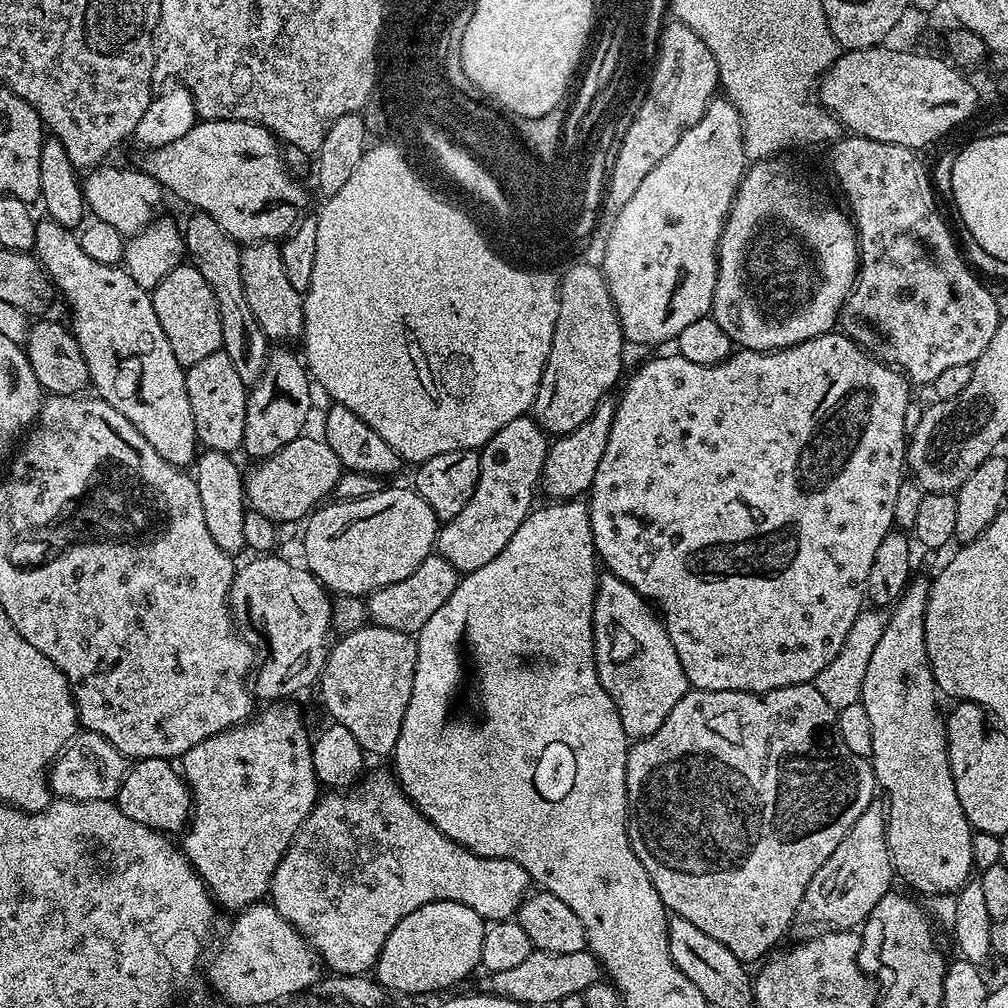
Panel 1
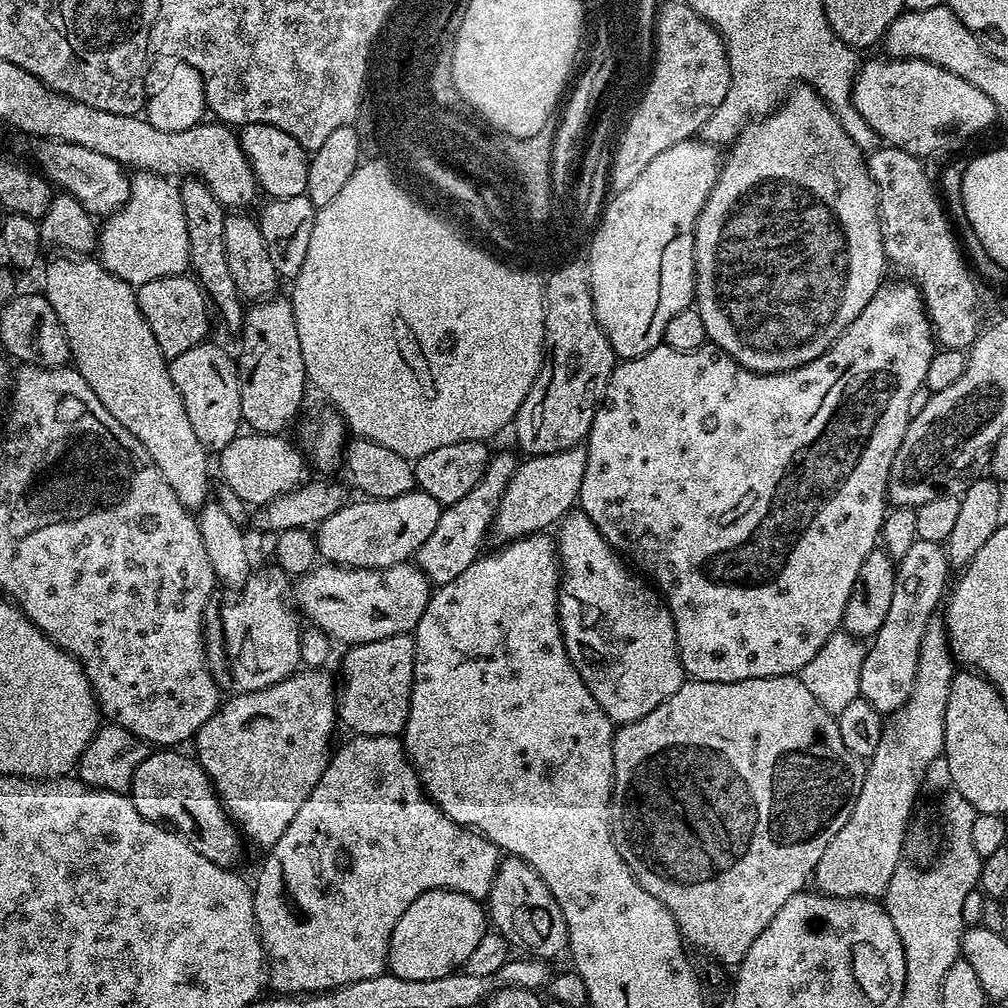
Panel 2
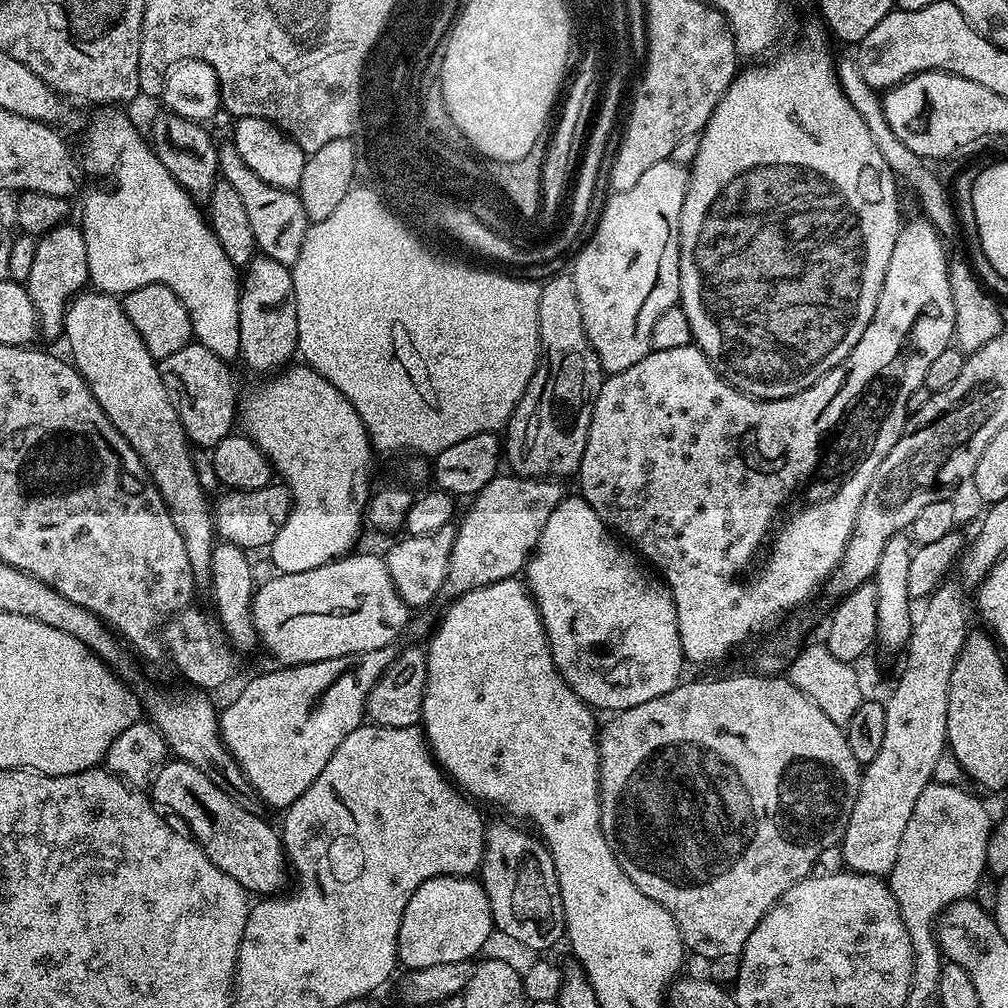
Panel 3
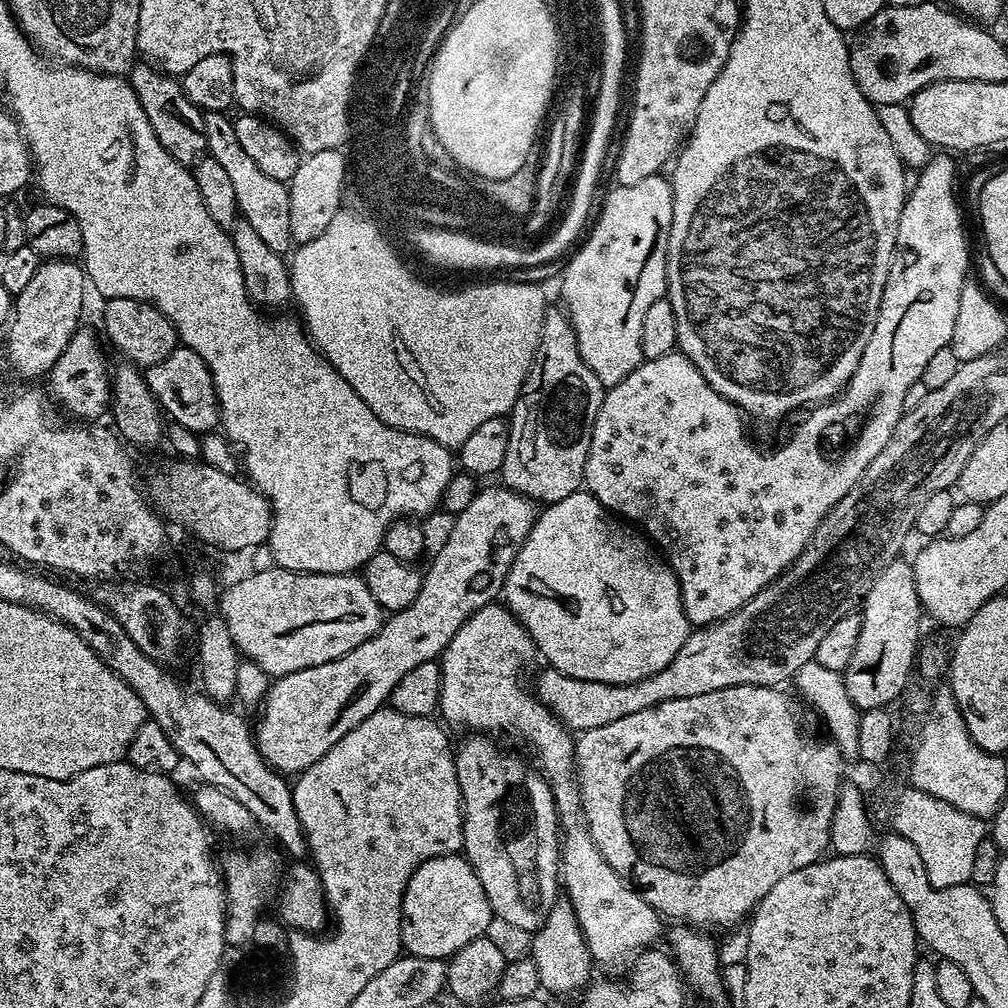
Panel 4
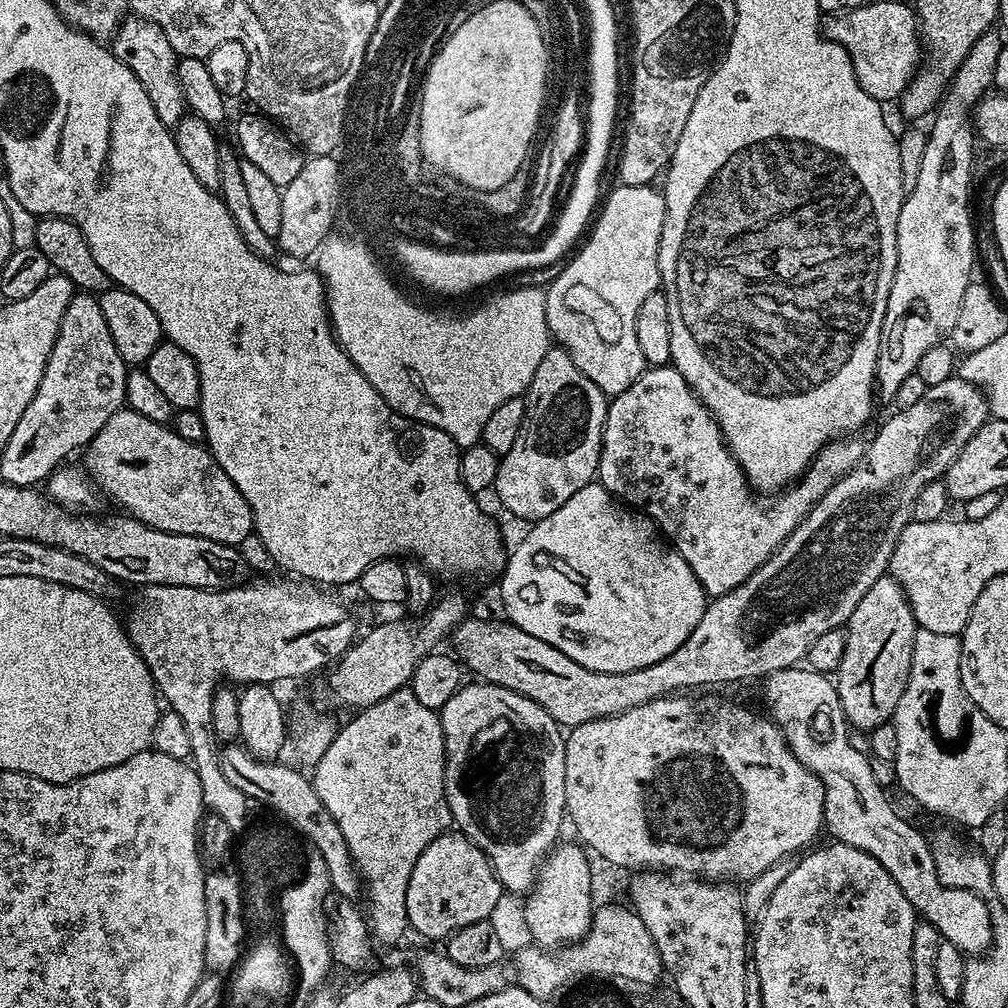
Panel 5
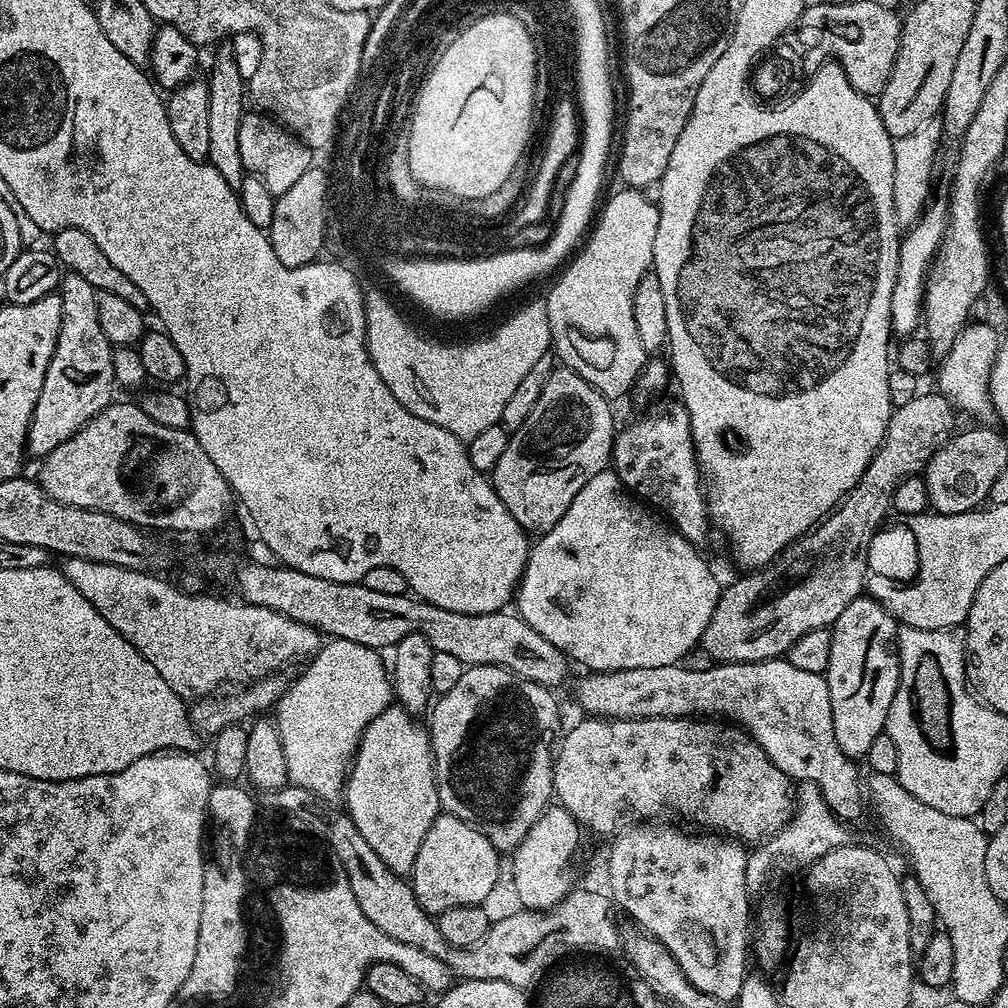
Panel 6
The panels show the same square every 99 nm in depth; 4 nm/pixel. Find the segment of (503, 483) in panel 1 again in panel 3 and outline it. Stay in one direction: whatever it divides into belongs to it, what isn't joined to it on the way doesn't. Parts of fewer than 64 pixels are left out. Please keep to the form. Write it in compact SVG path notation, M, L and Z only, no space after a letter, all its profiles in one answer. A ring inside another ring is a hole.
M444 524L437 532L427 532L421 536L405 535L405 540L392 544L388 552L383 553L386 570L390 570L390 578L409 609L424 610L437 595L441 595L450 566L450 550L454 550L456 529L452 524Z

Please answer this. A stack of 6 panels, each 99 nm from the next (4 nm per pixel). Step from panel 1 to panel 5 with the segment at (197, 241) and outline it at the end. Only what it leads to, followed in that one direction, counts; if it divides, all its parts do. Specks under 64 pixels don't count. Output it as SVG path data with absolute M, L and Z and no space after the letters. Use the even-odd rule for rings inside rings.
M135 14L125 15L124 21L116 29L116 35L111 37L110 47L121 62L134 70L134 78L142 82L142 90L146 90L146 98L150 98L154 114L158 114L164 124L175 126L186 114L186 101L176 73L178 57L162 26Z

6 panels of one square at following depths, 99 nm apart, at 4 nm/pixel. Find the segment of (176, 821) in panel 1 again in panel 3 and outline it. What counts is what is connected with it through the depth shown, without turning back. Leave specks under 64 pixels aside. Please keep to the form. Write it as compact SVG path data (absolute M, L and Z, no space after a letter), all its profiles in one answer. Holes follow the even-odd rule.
M169 759L163 763L151 777L150 796L153 801L161 809L173 812L179 823L190 833L193 840L199 844L200 849L206 854L206 858L210 858L210 862L214 862L214 866L218 866L218 870L222 870L226 874L230 874L230 878L234 878L234 882L238 882L249 894L255 894L260 898L267 898L273 894L279 893L284 883L289 883L290 868L286 863L284 855L284 842L279 831L276 832L267 824L264 816L256 816L250 810L246 810L238 802L234 802L234 798L230 798L230 794L226 794L222 790L218 790L218 786L214 786L214 782L210 782L210 778L206 778L206 774L202 774L202 770L198 770L198 766L190 766L190 762Z

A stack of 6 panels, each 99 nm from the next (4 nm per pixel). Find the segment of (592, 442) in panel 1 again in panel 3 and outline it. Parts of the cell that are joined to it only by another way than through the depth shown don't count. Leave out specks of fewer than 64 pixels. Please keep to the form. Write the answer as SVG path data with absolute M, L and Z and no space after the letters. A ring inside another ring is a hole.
M497 474L482 490L471 497L468 513L459 517L455 525L456 537L454 538L454 550L450 550L450 566L444 582L443 595L455 598L463 592L474 590L478 586L493 584L499 580L513 579L517 574L525 571L528 557L532 555L542 530L546 527L546 521L550 514L554 514L554 506L563 500L565 489L559 488L557 481L552 478L533 478L531 476L517 476L515 474Z

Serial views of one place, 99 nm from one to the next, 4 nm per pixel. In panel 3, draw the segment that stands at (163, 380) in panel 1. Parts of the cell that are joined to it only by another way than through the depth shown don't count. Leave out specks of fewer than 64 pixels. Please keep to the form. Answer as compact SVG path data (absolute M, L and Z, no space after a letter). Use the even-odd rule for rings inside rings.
M85 290L72 299L64 315L62 336L68 339L68 348L72 351L71 363L80 371L98 406L102 406L106 418L114 422L114 430L118 430L118 434L122 434L122 438L134 446L138 458L142 458L154 486L158 486L158 494L162 494L162 502L170 514L170 522L174 522L174 530L178 530L178 534L182 534L182 542L186 542L186 558L190 558L190 570L196 579L197 589L207 589L212 582L212 550L218 540L216 525L212 522L210 496L202 490L202 482L198 482L190 441L178 418L178 410L174 410L174 402L170 402L170 394L166 394L166 386L162 386L159 363L152 357L150 350L146 350L146 344L142 342L138 330L134 330L130 318L126 318L123 303L117 297L107 296L105 292Z

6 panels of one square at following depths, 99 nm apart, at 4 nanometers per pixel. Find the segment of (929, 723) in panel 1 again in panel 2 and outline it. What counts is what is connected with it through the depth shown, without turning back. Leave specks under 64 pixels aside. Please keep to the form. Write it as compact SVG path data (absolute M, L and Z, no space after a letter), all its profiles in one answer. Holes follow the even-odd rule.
M916 540L896 565L890 611L886 613L886 622L882 622L882 630L878 630L867 645L860 679L860 695L882 714L895 714L914 690L922 634L926 634L926 626L937 615L936 607L939 604L941 607L945 599L948 572L950 565L945 545L925 540Z

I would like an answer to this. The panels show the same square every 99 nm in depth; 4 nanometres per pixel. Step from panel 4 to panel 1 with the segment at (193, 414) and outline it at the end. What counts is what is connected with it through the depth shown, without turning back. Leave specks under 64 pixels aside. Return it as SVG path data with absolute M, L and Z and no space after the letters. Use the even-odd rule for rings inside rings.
M223 350L194 362L184 373L186 394L190 394L190 410L194 410L197 441L209 452L235 453L244 443L246 430L246 402L249 389L238 378L234 362Z

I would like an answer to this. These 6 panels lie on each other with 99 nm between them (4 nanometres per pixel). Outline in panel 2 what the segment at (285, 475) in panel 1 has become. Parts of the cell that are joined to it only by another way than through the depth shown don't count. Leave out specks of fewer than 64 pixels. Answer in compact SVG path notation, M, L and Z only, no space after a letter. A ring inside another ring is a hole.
M241 434L235 436L230 442L230 446L226 446L218 453L218 460L220 460L219 479L226 486L231 486L234 489L234 494L238 494L238 498L242 498L244 504L267 506L274 498L278 498L284 492L294 491L309 479L308 468L310 472L310 464L305 453L303 456L290 441L283 440L284 438L280 434Z

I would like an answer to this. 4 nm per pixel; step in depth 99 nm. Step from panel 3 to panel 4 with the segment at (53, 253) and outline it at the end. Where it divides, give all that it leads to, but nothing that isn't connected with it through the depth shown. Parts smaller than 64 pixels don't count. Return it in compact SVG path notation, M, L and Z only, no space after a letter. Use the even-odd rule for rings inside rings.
M48 258L41 263L38 274L34 274L34 279L26 285L26 290L14 298L12 314L6 325L8 360L18 375L28 379L25 381L35 381L32 380L35 376L47 377L59 355L67 350L67 344L82 324L80 315L84 312L84 288L86 289L86 273L75 259Z

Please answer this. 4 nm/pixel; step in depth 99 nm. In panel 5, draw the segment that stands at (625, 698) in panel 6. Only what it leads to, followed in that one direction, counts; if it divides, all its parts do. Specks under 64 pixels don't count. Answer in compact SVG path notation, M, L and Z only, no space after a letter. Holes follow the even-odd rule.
M797 666L770 674L763 684L764 704L768 707L767 715L784 735L784 741L787 742L788 749L792 751L794 758L798 758L798 762L802 762L802 766L806 766L806 770L813 772L822 782L824 828L832 835L829 837L835 843L854 846L870 854L870 858L878 858L878 862L882 862L882 867L886 869L886 874L890 874L890 878L898 882L898 890L906 894L906 902L910 902L917 917L936 927L940 931L941 940L948 940L954 946L958 946L960 952L972 958L987 952L992 946L991 920L987 901L970 890L958 890L941 884L936 863L933 860L933 847L910 821L903 820L896 814L895 806L888 801L888 796L884 793L875 770L872 769L873 761L861 749L853 747L850 725L844 716L835 683L825 673L813 672L808 666Z

